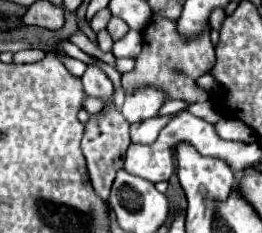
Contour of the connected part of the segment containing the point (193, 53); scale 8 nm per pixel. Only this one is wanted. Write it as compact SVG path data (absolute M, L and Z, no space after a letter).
M154 16L152 22L148 22L142 30L142 38L144 48L142 54L136 58L134 70L122 74L124 94L128 94L128 88L144 88L144 84L156 84L156 88L164 88L164 96L168 96L166 102L183 100L193 104L209 99L208 94L196 86L197 78L208 74L212 64L216 64L214 46L210 44L208 32L200 34L194 40L184 40L176 34L176 22L166 20L162 16Z

